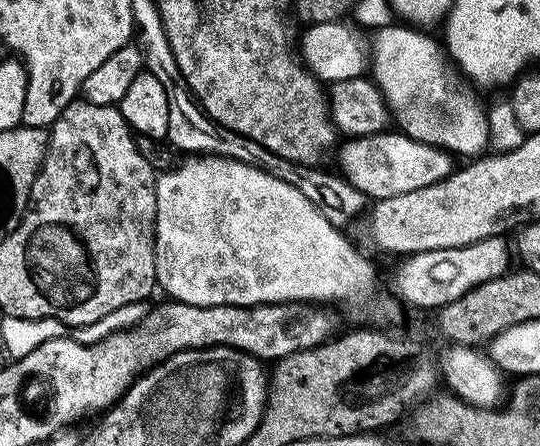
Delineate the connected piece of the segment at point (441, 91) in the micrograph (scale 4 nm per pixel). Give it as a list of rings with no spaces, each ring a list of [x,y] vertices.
[[[393,23],[375,30],[376,46],[371,46],[370,49],[371,80],[375,81],[382,91],[384,101],[394,114],[395,120],[396,117],[400,120],[399,128],[405,135],[427,145],[437,146],[449,154],[461,153],[462,156],[468,157],[464,159],[479,158],[483,154],[480,152],[484,148],[487,150],[490,145],[486,105],[471,93],[473,90],[467,84],[460,85],[461,78],[455,72],[448,73],[449,62],[441,42],[437,38],[435,41],[434,38],[427,37],[424,33],[427,32],[404,23]]]

